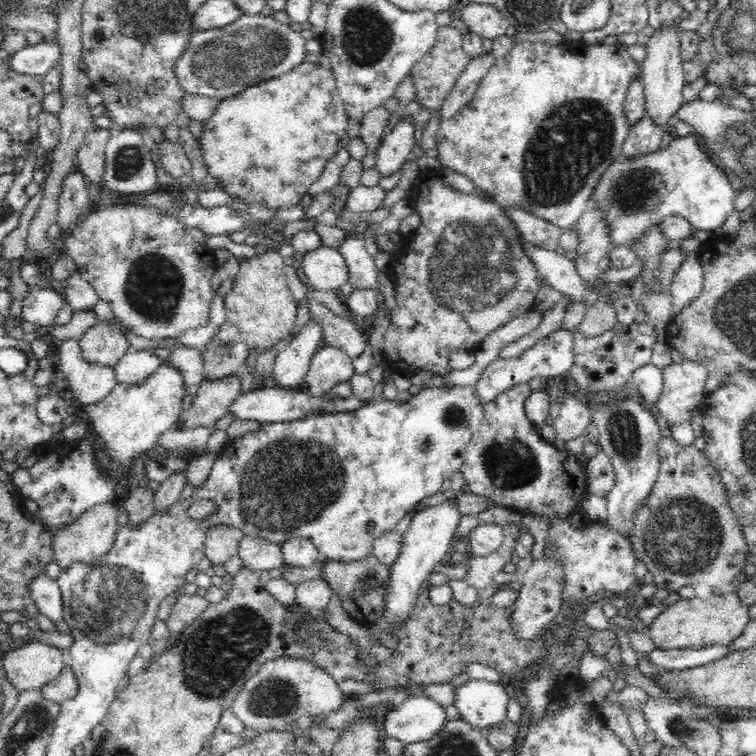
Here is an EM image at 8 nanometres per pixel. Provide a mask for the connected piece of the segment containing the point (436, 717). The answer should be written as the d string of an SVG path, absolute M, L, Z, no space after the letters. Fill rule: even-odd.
M412 695L386 714L382 726L386 736L410 744L434 738L446 722L448 716L440 703Z

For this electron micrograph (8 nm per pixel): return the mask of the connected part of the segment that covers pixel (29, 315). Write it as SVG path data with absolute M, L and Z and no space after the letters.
M33 287L23 300L21 316L24 321L31 322L39 327L51 328L56 314L65 303L64 295L59 287L51 289Z

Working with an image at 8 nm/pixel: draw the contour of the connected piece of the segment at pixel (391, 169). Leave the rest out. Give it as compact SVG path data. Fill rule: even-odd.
M402 118L391 132L386 134L375 152L375 167L381 177L386 178L400 171L408 162L418 133L419 128L412 118Z

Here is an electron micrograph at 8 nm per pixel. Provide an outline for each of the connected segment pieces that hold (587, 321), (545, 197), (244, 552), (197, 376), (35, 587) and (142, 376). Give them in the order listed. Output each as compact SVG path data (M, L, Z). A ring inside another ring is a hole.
M602 297L587 308L584 320L580 322L577 330L588 337L598 336L610 331L619 321L616 307L606 297Z
M565 40L560 45L553 47L546 42L518 41L514 43L506 56L495 60L488 70L488 74L480 81L471 101L439 126L437 130L437 161L442 165L442 169L455 170L458 174L463 174L475 184L476 192L488 194L504 210L510 206L519 206L519 208L559 226L563 230L574 226L574 222L579 216L588 211L588 202L592 198L594 188L600 183L602 174L622 156L623 146L629 134L630 126L625 115L624 102L630 82L636 76L641 76L643 72L642 67L638 66L628 53L627 47L618 41L612 45L601 43L574 45Z
M247 534L238 546L238 556L243 560L243 566L253 571L267 572L285 564L281 545Z
M177 346L165 362L182 375L184 387L200 386L206 380L202 352L196 348Z
M48 575L36 576L30 584L30 595L34 599L34 605L38 606L40 612L53 622L62 622L64 617L64 605L62 605L62 589L56 579Z
M130 349L116 364L114 371L118 383L138 385L152 376L161 364L160 358L147 350Z

